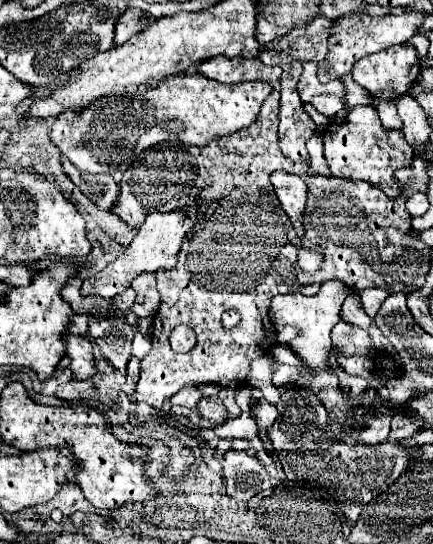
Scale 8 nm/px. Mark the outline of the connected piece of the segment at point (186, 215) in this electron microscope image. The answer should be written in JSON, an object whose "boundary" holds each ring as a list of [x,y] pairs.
{"boundary":[[[191,195],[187,205],[181,209],[165,211],[165,213],[161,213],[161,211],[149,213],[145,223],[139,227],[135,239],[121,251],[121,255],[113,263],[109,263],[103,271],[91,275],[89,279],[83,279],[81,293],[111,299],[111,297],[123,293],[139,273],[157,271],[157,269],[171,269],[179,259],[179,251],[181,251],[181,243],[183,243],[185,233],[193,227],[195,219],[197,219],[197,201],[199,201],[199,197]]]}

